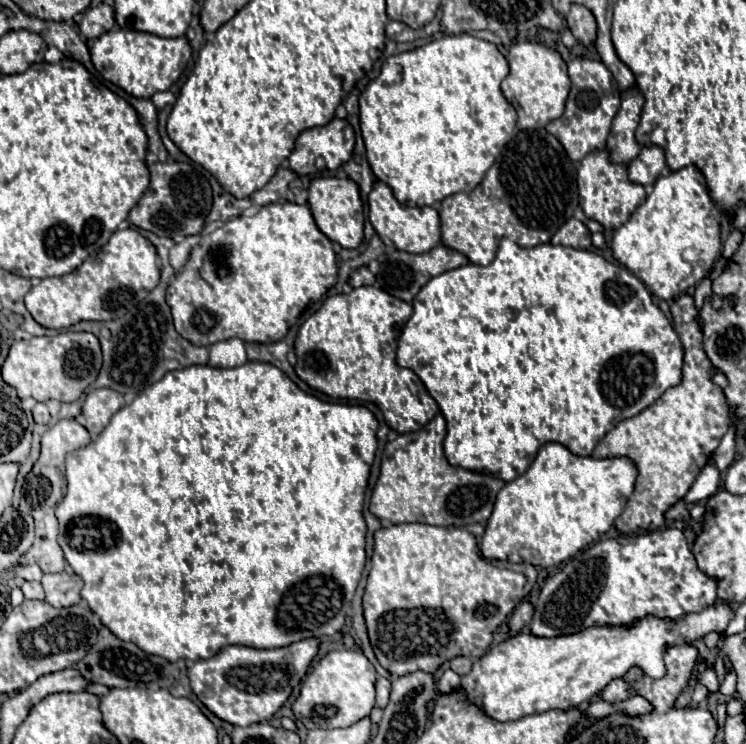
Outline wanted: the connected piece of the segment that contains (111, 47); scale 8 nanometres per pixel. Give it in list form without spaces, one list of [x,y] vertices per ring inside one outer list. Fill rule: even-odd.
[[[110,30],[96,38],[90,48],[90,58],[100,76],[136,98],[152,98],[154,92],[168,90],[184,72],[190,60],[190,44],[184,36],[160,38],[134,30]]]

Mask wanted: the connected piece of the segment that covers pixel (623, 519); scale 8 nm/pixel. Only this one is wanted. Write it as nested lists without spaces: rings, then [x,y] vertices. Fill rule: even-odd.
[[[684,294],[682,298],[678,298],[672,304],[672,316],[674,316],[674,328],[682,340],[684,346],[684,378],[682,384],[676,388],[668,388],[668,392],[664,392],[660,396],[660,400],[656,400],[656,404],[648,406],[644,412],[636,414],[634,418],[622,420],[614,426],[614,430],[610,430],[594,448],[592,458],[630,458],[636,468],[638,468],[638,478],[636,478],[636,486],[632,496],[626,502],[624,512],[614,520],[614,528],[622,534],[638,534],[638,530],[646,530],[646,532],[656,532],[660,528],[664,528],[664,512],[674,506],[678,500],[684,498],[684,494],[690,490],[692,482],[696,480],[696,476],[700,474],[700,470],[708,464],[712,452],[718,448],[720,438],[728,432],[728,404],[724,400],[722,388],[718,388],[710,376],[712,376],[712,364],[708,360],[708,356],[702,350],[702,332],[698,328],[696,322],[696,308],[694,308],[694,300],[692,296]]]

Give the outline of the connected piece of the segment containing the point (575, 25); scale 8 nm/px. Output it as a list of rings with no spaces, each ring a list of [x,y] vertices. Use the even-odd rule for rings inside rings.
[[[574,4],[572,10],[566,16],[566,22],[568,22],[568,28],[572,30],[574,38],[580,44],[584,44],[584,46],[594,44],[594,40],[596,40],[596,20],[594,20],[594,16],[588,8]]]

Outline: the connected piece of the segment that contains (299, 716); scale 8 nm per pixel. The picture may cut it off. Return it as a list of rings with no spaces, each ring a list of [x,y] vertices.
[[[332,650],[306,674],[300,694],[292,704],[294,720],[304,728],[346,728],[366,718],[374,708],[376,670],[362,652]]]

